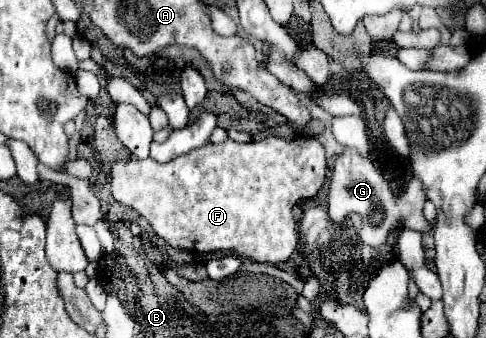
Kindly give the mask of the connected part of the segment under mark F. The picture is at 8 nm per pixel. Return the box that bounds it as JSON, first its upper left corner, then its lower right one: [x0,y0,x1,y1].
[111,136,325,264]

